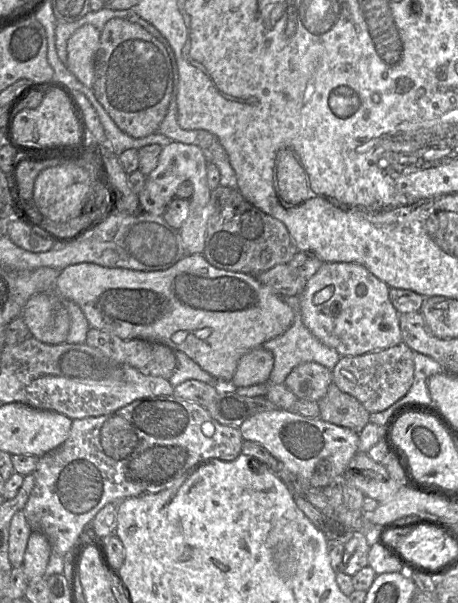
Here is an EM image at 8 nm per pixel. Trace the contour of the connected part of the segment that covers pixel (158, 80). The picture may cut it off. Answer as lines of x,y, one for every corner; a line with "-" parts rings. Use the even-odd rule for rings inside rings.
122,18
108,20
101,31
99,48
94,61
92,91
115,124
134,138
157,132
171,100
176,58
170,45
164,45
137,23

